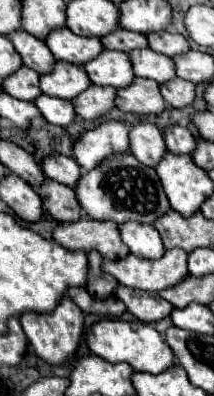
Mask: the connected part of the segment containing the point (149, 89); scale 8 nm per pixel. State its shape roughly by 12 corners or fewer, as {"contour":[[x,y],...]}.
{"contour":[[135,78],[117,90],[123,112],[161,114],[165,100],[155,80]]}

